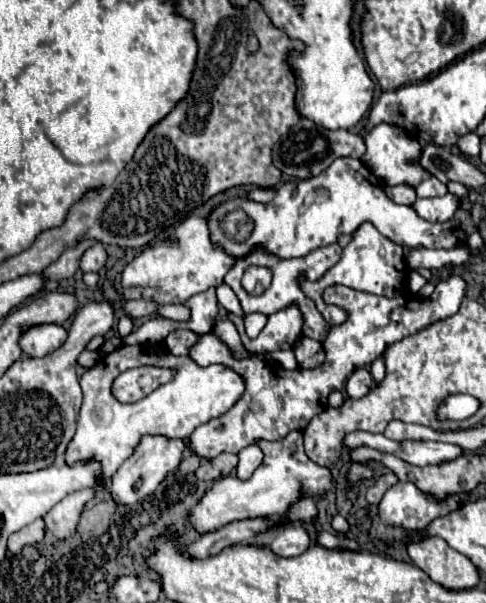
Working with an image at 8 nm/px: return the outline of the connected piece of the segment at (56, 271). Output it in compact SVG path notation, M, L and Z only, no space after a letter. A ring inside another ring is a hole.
M84 240L80 242L78 246L74 248L68 248L56 262L52 262L44 272L42 272L42 278L44 280L66 280L66 278L72 278L78 270L78 262L80 262L80 256L84 254L86 248L90 248L92 244L96 244L96 240Z

